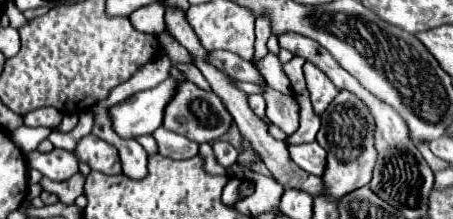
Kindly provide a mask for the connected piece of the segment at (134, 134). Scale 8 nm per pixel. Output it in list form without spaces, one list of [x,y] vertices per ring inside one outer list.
[[[167,78],[159,86],[151,90],[143,90],[125,102],[111,108],[109,118],[113,130],[121,138],[139,138],[145,134],[153,134],[163,122],[163,108],[169,98],[175,94],[175,80]]]

